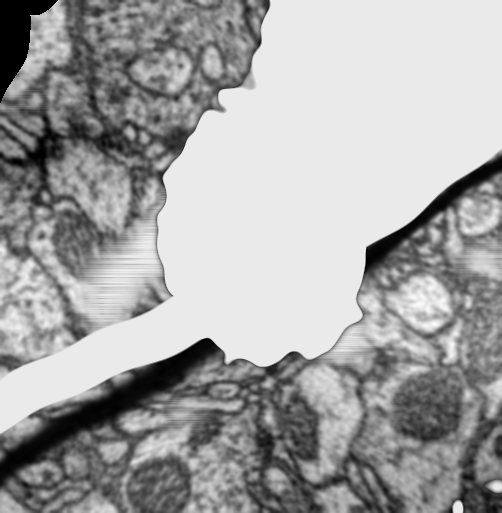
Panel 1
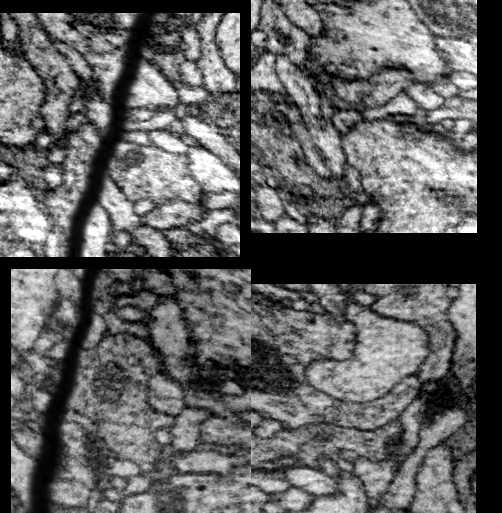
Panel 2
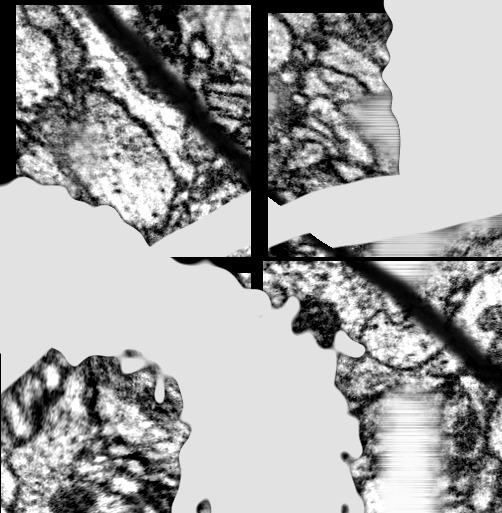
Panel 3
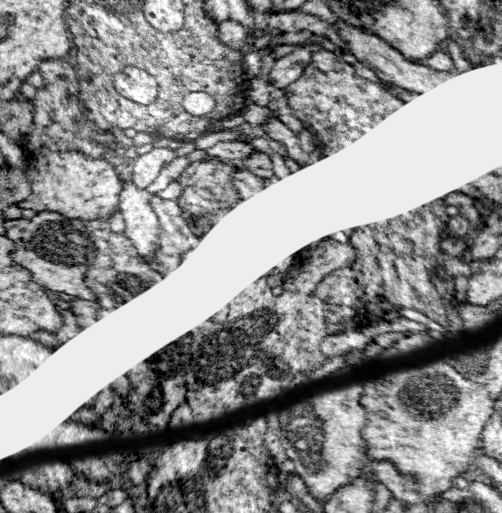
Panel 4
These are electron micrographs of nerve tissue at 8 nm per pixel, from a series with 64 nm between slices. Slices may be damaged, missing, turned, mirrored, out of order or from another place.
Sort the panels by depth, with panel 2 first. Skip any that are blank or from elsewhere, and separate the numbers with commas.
2, 3, 1, 4

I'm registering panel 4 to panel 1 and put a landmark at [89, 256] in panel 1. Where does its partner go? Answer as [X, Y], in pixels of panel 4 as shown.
[70, 247]

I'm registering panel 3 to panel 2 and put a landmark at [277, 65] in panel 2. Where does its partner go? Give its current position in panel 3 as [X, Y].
[311, 106]

